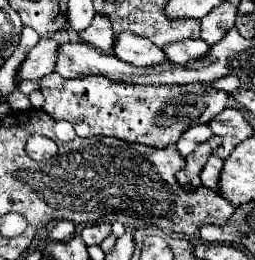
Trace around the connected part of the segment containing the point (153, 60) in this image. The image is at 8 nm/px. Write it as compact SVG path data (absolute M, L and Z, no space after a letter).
M121 33L119 39L115 39L113 51L115 51L115 57L119 57L125 63L131 63L135 67L157 67L157 65L169 61L167 55L163 53L163 49L159 49L145 37L131 35L131 33Z

